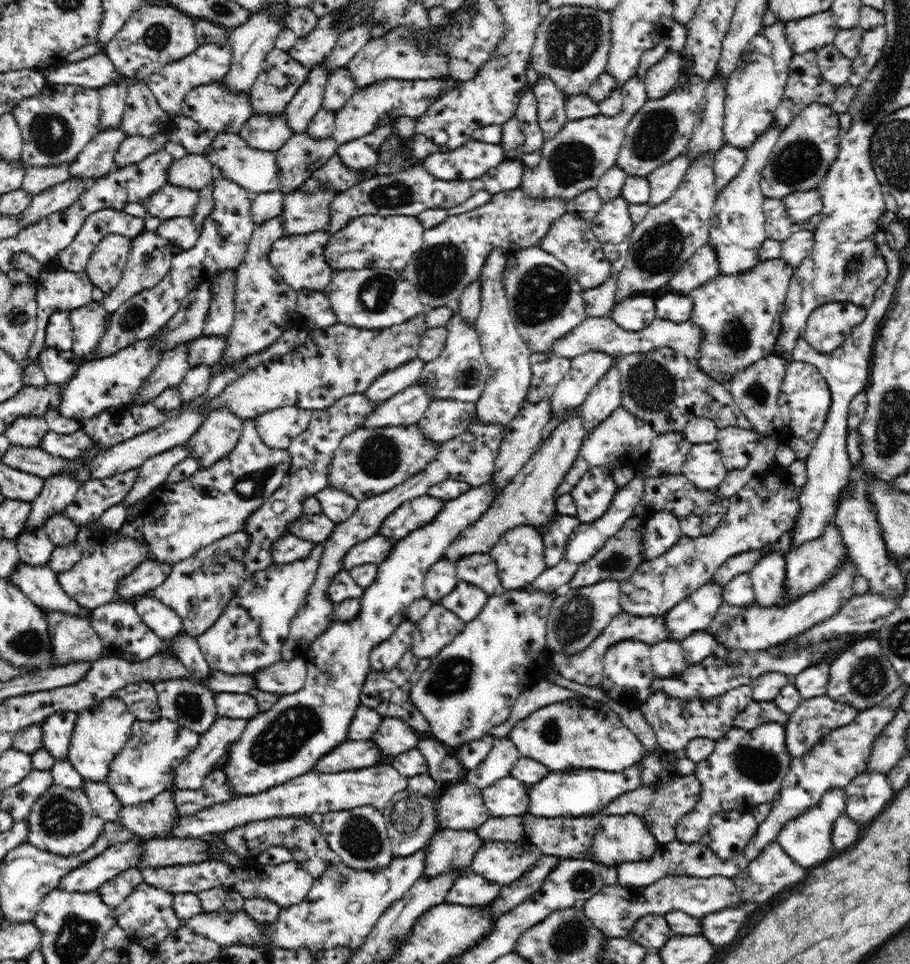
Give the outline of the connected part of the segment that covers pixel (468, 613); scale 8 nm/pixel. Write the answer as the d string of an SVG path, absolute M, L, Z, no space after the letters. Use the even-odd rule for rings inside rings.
M458 581L456 586L436 603L458 615L465 623L476 618L476 614L486 604L489 594L475 584Z

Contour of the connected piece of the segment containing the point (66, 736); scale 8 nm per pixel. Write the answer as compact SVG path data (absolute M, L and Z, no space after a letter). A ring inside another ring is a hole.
M58 711L40 723L42 748L50 752L55 759L66 759L76 712Z

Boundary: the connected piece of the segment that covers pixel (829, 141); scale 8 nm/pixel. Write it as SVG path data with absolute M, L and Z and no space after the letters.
M814 103L807 106L784 128L760 176L764 197L784 198L797 191L816 188L824 179L838 154L838 113L831 107Z

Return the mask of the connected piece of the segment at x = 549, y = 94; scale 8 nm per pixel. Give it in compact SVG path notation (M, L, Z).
M538 76L531 86L536 97L538 127L542 129L544 142L550 140L568 122L565 113L566 94L556 86L549 76Z

